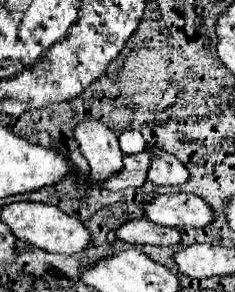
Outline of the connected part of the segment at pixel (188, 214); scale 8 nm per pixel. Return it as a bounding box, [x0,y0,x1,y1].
[143,193,213,231]

